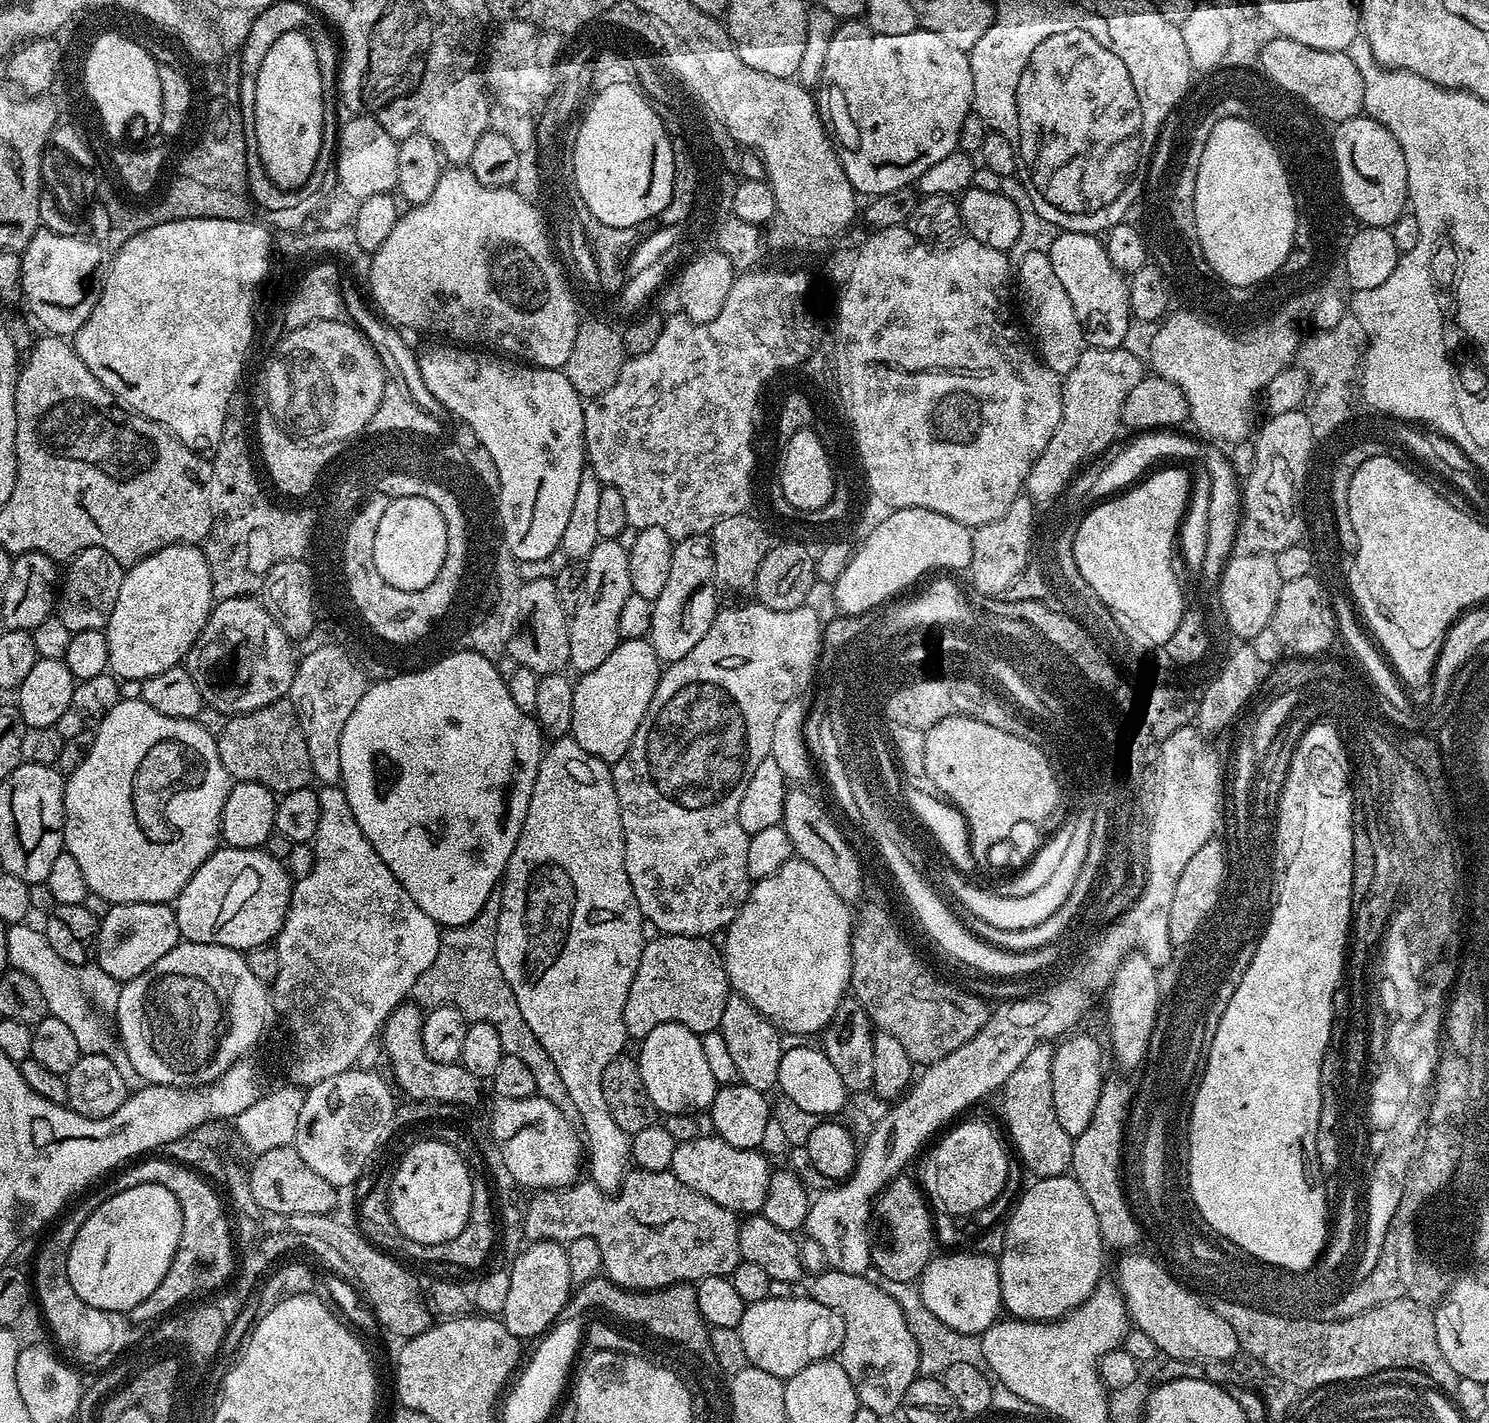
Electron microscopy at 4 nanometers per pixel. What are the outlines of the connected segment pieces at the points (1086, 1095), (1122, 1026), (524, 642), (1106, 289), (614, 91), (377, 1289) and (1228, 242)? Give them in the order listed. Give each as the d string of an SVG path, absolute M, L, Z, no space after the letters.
M1076 1035L1061 1039L1052 1054L1054 1114L1058 1114L1058 1123L1062 1130L1066 1130L1066 1134L1073 1138L1080 1136L1082 1130L1090 1126L1090 1117L1094 1115L1094 1106L1098 1106L1098 1094L1102 1090L1106 1075L1099 1042L1092 1036Z
M1129 954L1124 957L1113 974L1112 983L1106 989L1108 1040L1112 1043L1113 1058L1124 1068L1139 1069L1145 1063L1151 1032L1160 1010L1162 987L1156 977L1156 968L1146 957L1140 955Z
M555 579L523 581L518 590L518 599L528 619L528 632L521 637L507 639L507 659L512 659L513 665L530 670L539 677L564 672L569 667L570 658L570 616L562 610L562 602L558 602Z
M1061 231L1047 253L1058 282L1062 282L1070 303L1074 305L1074 314L1078 314L1085 345L1089 348L1121 347L1133 319L1128 281L1125 273L1119 272L1114 262L1110 262L1110 254L1106 254L1103 239L1090 232Z
M612 88L605 96L600 96L596 100L596 109L589 115L587 126L581 131L580 145L577 155L574 156L574 182L577 183L579 194L582 196L583 202L586 202L587 209L590 214L594 214L594 218L598 218L598 222L606 222L606 226L630 227L635 224L647 224L655 221L662 210L666 210L666 206L672 197L672 187L674 186L674 154L672 153L672 139L669 136L664 121L660 119L660 113L654 107L651 108L647 104L647 99L640 100L641 93L639 91L631 92L628 88Z
M298 1214L287 1217L286 1224L291 1235L295 1239L297 1236L329 1268L327 1271L331 1275L340 1276L362 1294L363 1303L370 1309L375 1323L381 1324L390 1335L400 1336L399 1339L405 1341L431 1328L433 1309L429 1308L425 1293L420 1293L419 1282L396 1261L399 1259L377 1248L353 1225L352 1229L333 1218L330 1214Z
M1233 116L1224 117L1213 130L1206 141L1205 150L1201 156L1201 166L1197 172L1197 185L1194 187L1194 218L1196 219L1197 242L1201 244L1201 250L1206 252L1206 262L1212 263L1215 272L1219 272L1222 278L1236 280L1236 284L1248 287L1254 283L1262 283L1275 275L1276 271L1286 262L1287 256L1292 252L1296 232L1296 202L1288 187L1284 185L1283 177L1278 175L1278 166L1273 164L1268 144L1264 142L1265 133L1255 128L1251 119L1239 120Z

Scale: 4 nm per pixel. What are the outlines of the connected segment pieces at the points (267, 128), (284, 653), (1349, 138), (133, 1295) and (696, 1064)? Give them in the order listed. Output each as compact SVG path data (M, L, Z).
M307 31L282 34L266 53L258 70L257 93L250 99L252 116L256 119L254 131L258 138L258 153L262 166L278 187L300 190L311 178L318 162L319 144L322 142L322 78L319 76L318 58L315 57L311 35Z
M250 596L219 601L208 615L206 626L198 634L194 646L186 657L187 667L202 694L205 705L224 712L228 717L241 716L275 700L285 699L294 682L297 663L293 641L282 630L282 626L274 622L272 615L264 609L263 603Z
M1368 116L1355 117L1354 121L1340 128L1336 137L1345 191L1343 202L1361 225L1369 228L1388 228L1406 211L1408 204L1408 175L1402 146L1376 120Z
M139 1184L133 1188L122 1188L108 1196L94 1214L84 1217L82 1226L76 1231L74 1242L68 1251L68 1277L74 1294L98 1310L111 1312L121 1308L130 1310L144 1306L150 1294L158 1289L159 1283L170 1269L171 1260L178 1250L179 1236L182 1234L182 1210L178 1198L157 1184Z
M663 1024L650 1030L650 1034L639 1041L638 1048L642 1082L646 1082L646 1094L650 1094L650 1102L654 1102L657 1113L672 1116L699 1114L703 1108L704 1111L711 1109L718 1085L714 1082L714 1073L706 1063L697 1033L681 1024Z

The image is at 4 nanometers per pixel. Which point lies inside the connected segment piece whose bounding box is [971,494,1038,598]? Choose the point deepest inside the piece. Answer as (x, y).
(999, 546)

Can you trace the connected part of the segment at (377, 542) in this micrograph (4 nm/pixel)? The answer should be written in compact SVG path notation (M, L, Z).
M398 497L389 499L384 505L382 520L374 534L374 566L390 586L398 586L402 590L414 590L430 586L434 578L438 578L440 569L439 555L443 553L444 528L436 513L438 506L422 497Z

